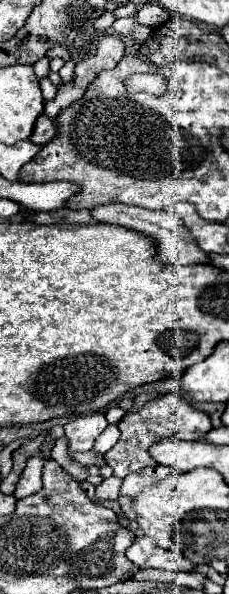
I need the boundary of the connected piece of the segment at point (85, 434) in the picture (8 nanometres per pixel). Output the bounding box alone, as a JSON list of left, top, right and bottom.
[65,413,109,453]

